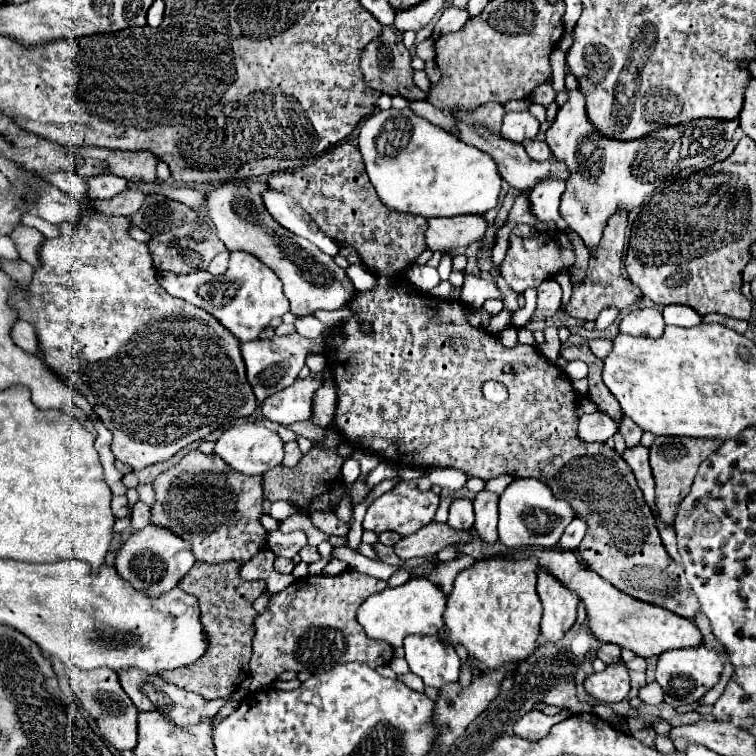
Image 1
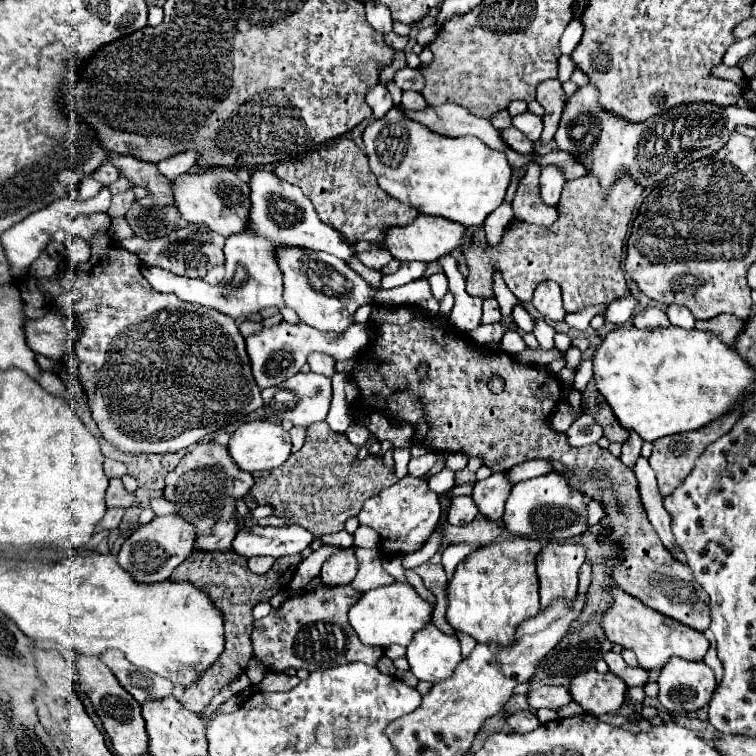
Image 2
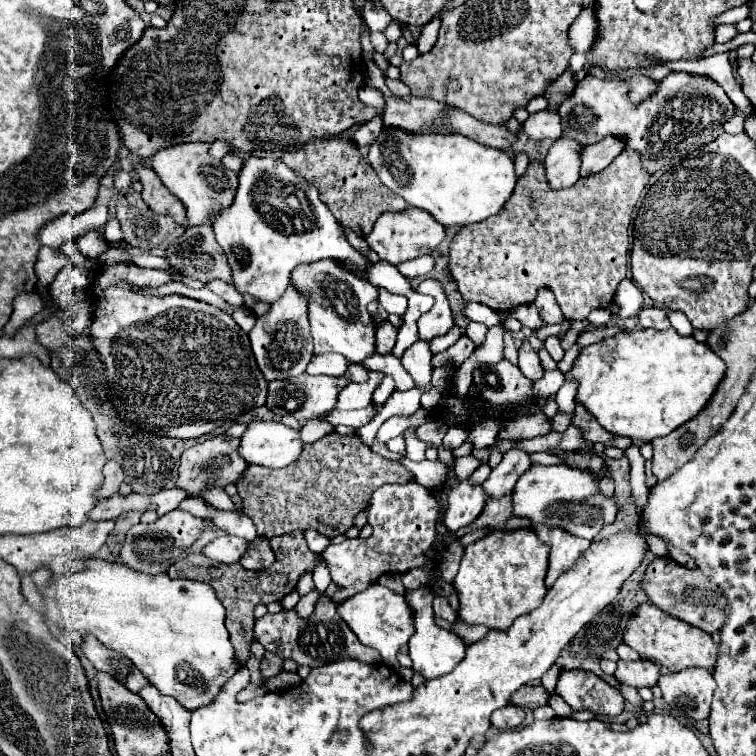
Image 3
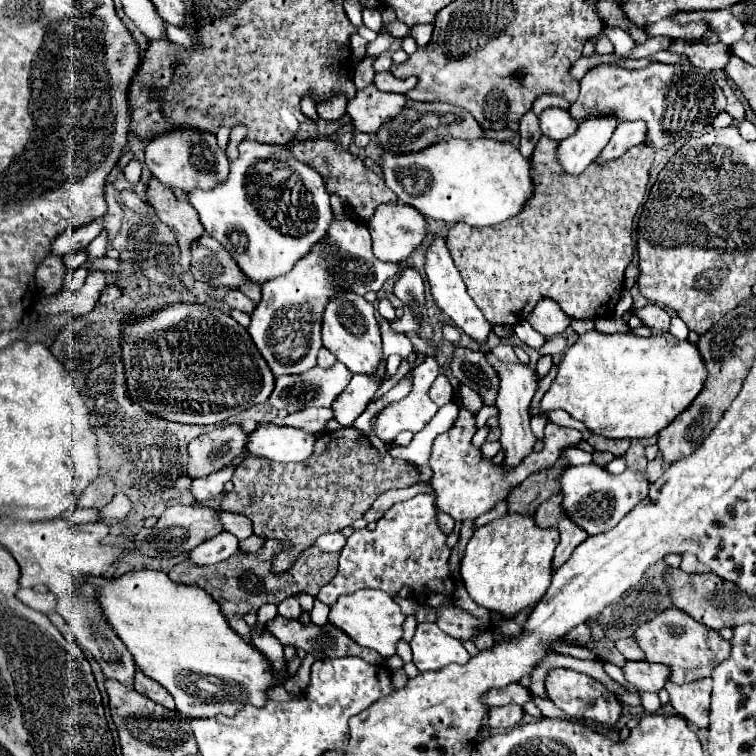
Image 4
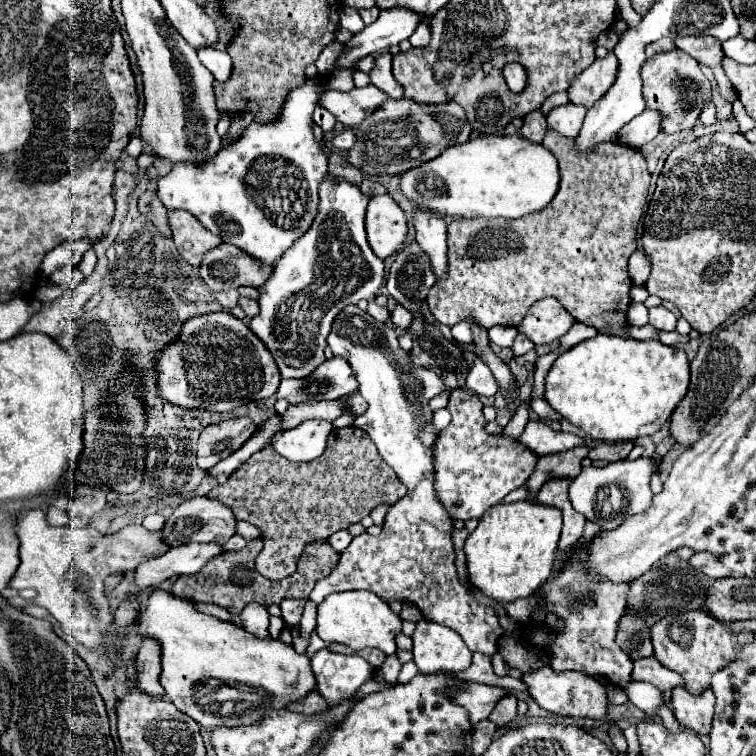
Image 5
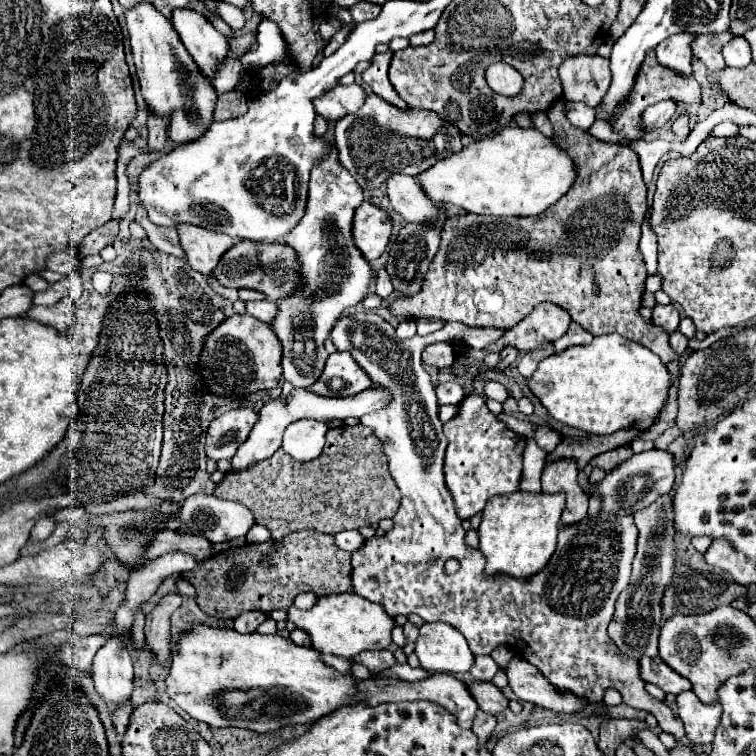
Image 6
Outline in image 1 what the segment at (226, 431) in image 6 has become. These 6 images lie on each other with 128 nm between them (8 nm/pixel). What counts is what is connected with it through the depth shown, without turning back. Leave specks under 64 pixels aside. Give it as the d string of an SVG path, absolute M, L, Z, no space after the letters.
M190 450L174 468L162 472L154 482L152 488L156 492L156 502L152 504L152 518L150 524L158 528L166 528L180 536L182 540L190 542L192 554L198 562L220 564L220 562L238 562L246 564L252 556L264 550L266 528L260 524L260 516L264 514L264 488L262 476L244 476L232 472L218 456L206 456L198 450Z

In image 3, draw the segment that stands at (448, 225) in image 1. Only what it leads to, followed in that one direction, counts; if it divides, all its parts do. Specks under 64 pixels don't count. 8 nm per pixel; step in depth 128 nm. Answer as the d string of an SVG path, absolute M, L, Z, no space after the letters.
M406 208L402 214L400 212L382 214L376 220L374 230L366 238L366 242L372 250L378 252L378 256L382 260L388 260L390 264L402 264L402 262L414 260L418 256L432 254L432 250L436 250L436 246L444 238L446 238L446 228L440 222L436 222L428 212L424 212L420 208Z

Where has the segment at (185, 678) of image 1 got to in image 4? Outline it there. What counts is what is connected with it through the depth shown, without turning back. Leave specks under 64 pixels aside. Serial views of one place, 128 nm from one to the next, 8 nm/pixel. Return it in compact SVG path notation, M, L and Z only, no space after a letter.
M266 540L264 548L258 556L238 552L236 556L232 556L220 564L212 564L212 566L198 566L198 564L192 564L190 560L182 560L168 572L168 576L176 582L204 588L220 604L226 620L244 618L248 612L252 612L268 602L280 604L284 598L296 596L300 592L308 592L308 594L316 596L320 592L320 588L326 586L334 578L334 574L338 570L338 554L320 552L318 548L312 548L312 546L306 548L286 572L274 572L272 558L276 556L276 550L282 548L280 544L282 544L280 540Z

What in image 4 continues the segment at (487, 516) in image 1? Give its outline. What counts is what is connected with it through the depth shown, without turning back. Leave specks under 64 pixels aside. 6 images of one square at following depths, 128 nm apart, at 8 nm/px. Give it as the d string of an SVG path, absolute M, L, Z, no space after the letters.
M486 354L488 360L494 364L494 368L500 374L500 390L498 390L498 400L496 400L496 408L500 410L500 444L502 450L506 452L506 458L502 462L504 468L512 470L520 464L520 460L528 454L532 454L534 444L536 444L536 436L530 430L530 414L528 414L528 406L538 390L538 372L530 366L530 364L504 364L498 358L494 358L492 354Z

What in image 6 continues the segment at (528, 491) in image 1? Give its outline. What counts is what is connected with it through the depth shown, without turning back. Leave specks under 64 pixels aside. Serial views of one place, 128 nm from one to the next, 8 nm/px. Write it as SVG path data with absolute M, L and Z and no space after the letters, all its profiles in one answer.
M648 450L642 454L634 454L624 464L614 466L610 472L606 472L602 482L588 482L586 494L588 496L600 496L602 500L602 512L616 514L616 516L632 516L638 510L648 508L660 494L670 492L674 484L674 460L672 454L666 450Z

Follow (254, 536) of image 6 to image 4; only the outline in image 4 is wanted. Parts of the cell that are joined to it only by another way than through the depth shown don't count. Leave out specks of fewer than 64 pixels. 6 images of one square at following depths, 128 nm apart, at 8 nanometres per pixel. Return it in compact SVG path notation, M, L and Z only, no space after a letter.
M218 510L216 512L222 528L230 534L234 534L236 538L244 540L248 536L252 536L252 524L250 520L244 516L244 514L236 514L236 512L224 512L224 510Z

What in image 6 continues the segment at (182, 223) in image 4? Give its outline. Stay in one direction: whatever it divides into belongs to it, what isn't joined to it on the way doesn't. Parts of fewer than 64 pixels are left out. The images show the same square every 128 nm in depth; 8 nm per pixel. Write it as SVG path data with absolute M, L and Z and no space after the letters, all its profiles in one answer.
M176 224L180 234L180 246L186 254L188 264L204 276L212 274L212 268L218 264L220 256L240 240L224 236L192 224Z

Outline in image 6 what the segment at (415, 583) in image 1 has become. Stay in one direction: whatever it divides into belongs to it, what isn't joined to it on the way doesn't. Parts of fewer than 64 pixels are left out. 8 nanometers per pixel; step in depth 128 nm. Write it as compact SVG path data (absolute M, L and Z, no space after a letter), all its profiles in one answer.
M354 592L328 594L318 600L310 610L288 610L288 620L306 630L312 638L312 646L320 652L338 652L338 656L352 658L364 650L384 650L392 644L394 618L376 602L370 602Z

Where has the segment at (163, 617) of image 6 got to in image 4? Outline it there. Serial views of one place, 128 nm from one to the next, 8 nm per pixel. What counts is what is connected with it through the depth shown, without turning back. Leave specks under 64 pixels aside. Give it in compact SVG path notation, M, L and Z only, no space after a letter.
M140 670L136 672L136 678L134 678L134 690L148 696L150 700L162 704L164 708L176 712L176 706L172 704L172 696L168 696L168 692L164 692L164 688L160 688L160 684L156 684L156 680L148 680L148 676L144 676Z

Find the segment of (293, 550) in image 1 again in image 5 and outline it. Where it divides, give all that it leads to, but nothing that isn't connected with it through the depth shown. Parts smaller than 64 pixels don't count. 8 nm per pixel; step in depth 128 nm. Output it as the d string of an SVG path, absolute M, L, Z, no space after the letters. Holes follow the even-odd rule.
M340 530L340 532L336 532L334 536L328 538L328 544L330 544L336 552L342 552L342 550L350 544L350 540L352 540L352 536L348 534L348 530ZM182 544L178 548L170 548L160 558L142 562L136 568L136 584L140 590L146 590L160 586L166 578L196 574L208 560L222 552L224 548L220 544Z

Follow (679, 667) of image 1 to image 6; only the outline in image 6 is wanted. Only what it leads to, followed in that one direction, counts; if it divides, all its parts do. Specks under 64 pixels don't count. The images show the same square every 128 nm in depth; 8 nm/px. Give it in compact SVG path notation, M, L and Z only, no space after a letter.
M680 692L676 696L678 718L684 722L686 736L692 744L708 744L714 738L716 724L720 724L720 702L702 704L694 692Z

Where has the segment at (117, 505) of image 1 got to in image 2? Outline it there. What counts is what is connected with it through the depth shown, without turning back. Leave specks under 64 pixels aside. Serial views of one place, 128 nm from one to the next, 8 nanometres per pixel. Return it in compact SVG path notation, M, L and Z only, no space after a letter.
M113 508L107 510L104 518L98 523L98 530L103 529L117 529L122 521L122 516L124 516L124 508Z

